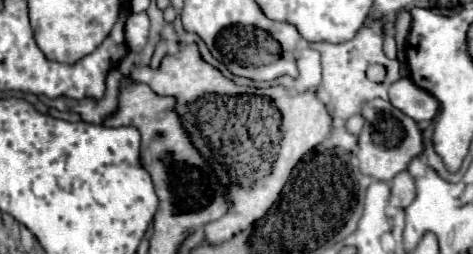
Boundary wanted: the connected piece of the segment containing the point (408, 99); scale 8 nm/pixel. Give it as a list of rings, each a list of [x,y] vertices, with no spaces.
[[[400,78],[394,86],[390,86],[388,94],[390,102],[416,122],[432,120],[438,112],[438,102],[426,90],[418,88],[410,78]]]

